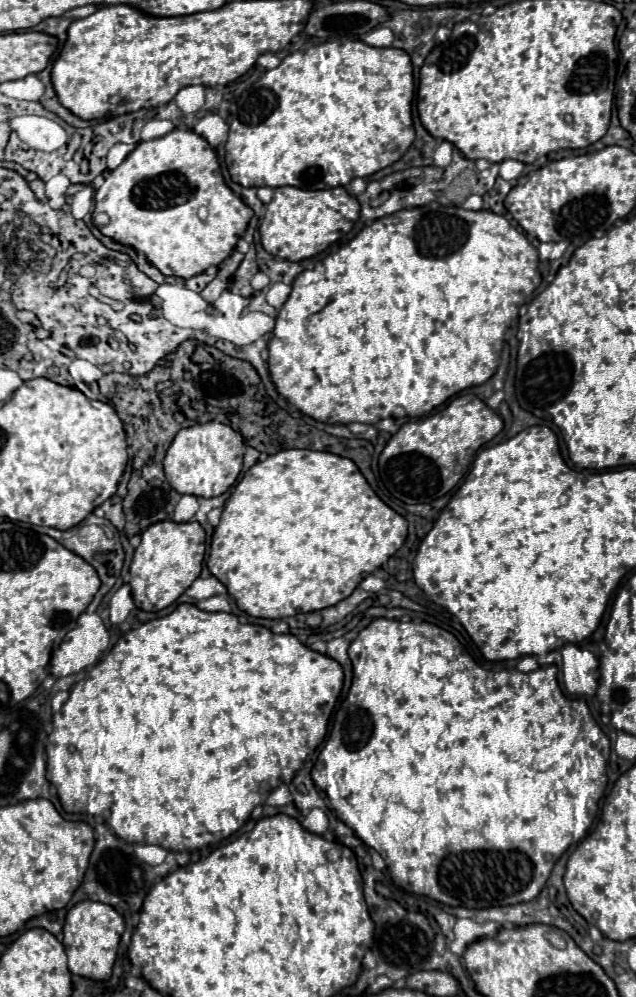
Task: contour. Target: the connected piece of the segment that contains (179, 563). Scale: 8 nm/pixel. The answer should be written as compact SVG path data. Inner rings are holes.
M172 520L158 522L142 534L130 564L132 598L140 610L158 612L186 592L200 576L206 552L205 536L204 528L198 522L176 524Z

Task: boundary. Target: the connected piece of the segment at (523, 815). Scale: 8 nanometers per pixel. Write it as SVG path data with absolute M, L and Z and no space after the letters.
M376 618L356 636L348 652L354 666L352 686L334 714L326 746L318 754L312 768L314 784L326 792L338 818L350 826L364 844L374 848L386 860L392 880L412 894L464 908L506 906L536 898L546 884L542 878L550 876L556 860L568 850L568 846L580 842L588 834L599 812L600 800L606 793L610 740L592 720L588 704L584 700L564 696L558 686L556 666L542 666L528 674L518 670L484 670L470 658L464 646L450 632L428 622L404 624L398 620Z

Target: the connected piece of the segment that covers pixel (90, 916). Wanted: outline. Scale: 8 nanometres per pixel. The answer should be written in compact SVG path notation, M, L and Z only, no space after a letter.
M84 900L70 908L64 924L64 948L68 954L70 972L90 980L110 980L122 932L124 918L108 904Z

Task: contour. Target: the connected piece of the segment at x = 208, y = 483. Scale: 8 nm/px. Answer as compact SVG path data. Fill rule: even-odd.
M206 422L176 434L164 458L164 472L176 492L214 498L224 494L236 482L243 468L243 458L244 438L236 430L220 422Z

